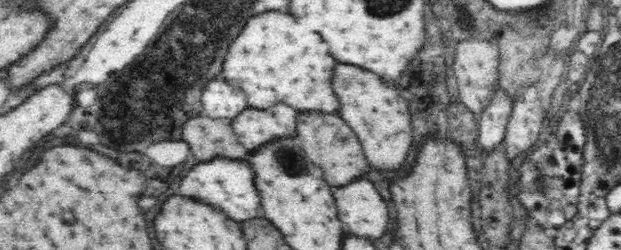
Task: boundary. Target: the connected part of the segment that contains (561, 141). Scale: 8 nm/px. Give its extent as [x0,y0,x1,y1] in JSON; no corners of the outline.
[514,110,586,231]

